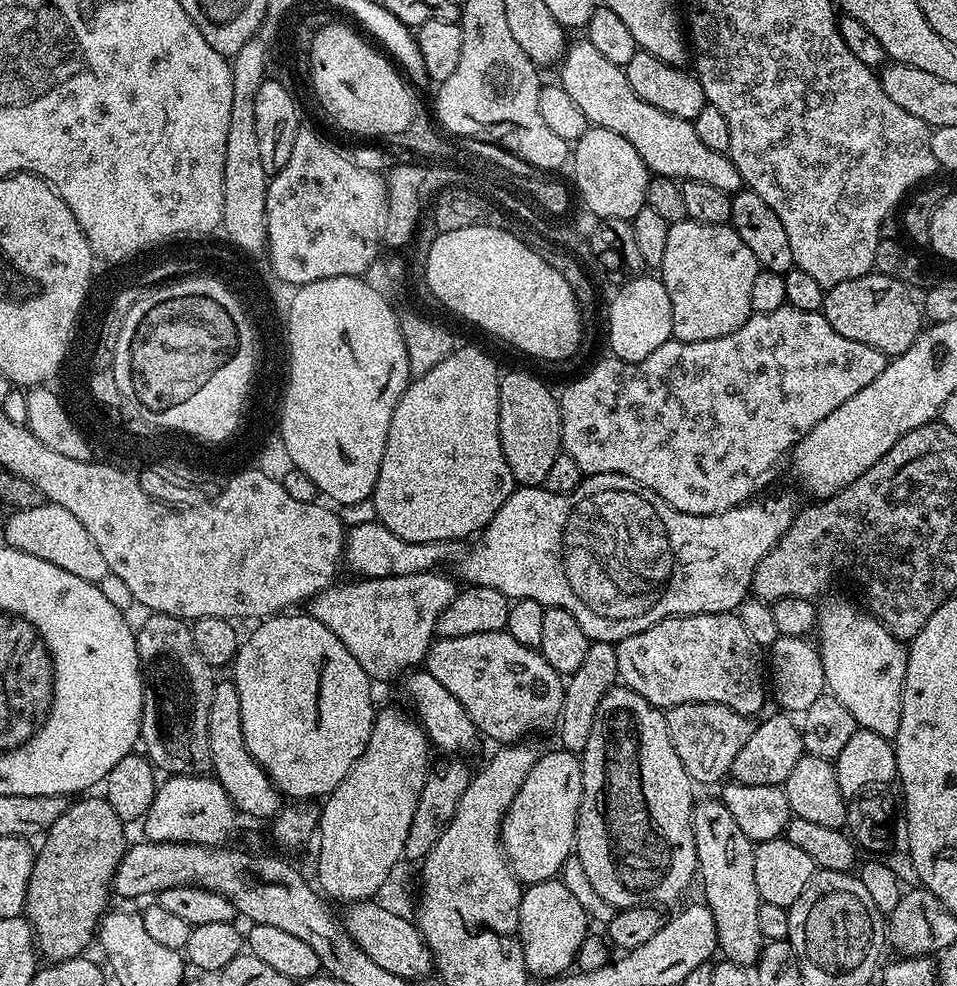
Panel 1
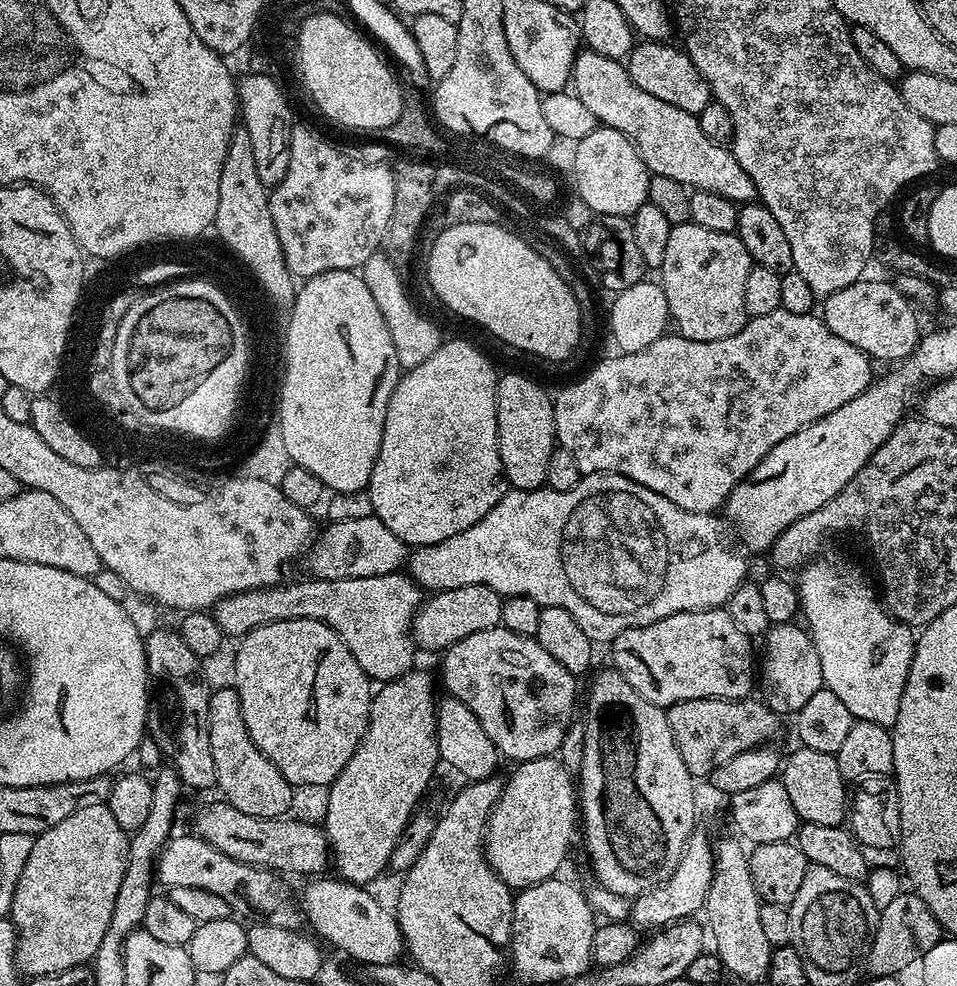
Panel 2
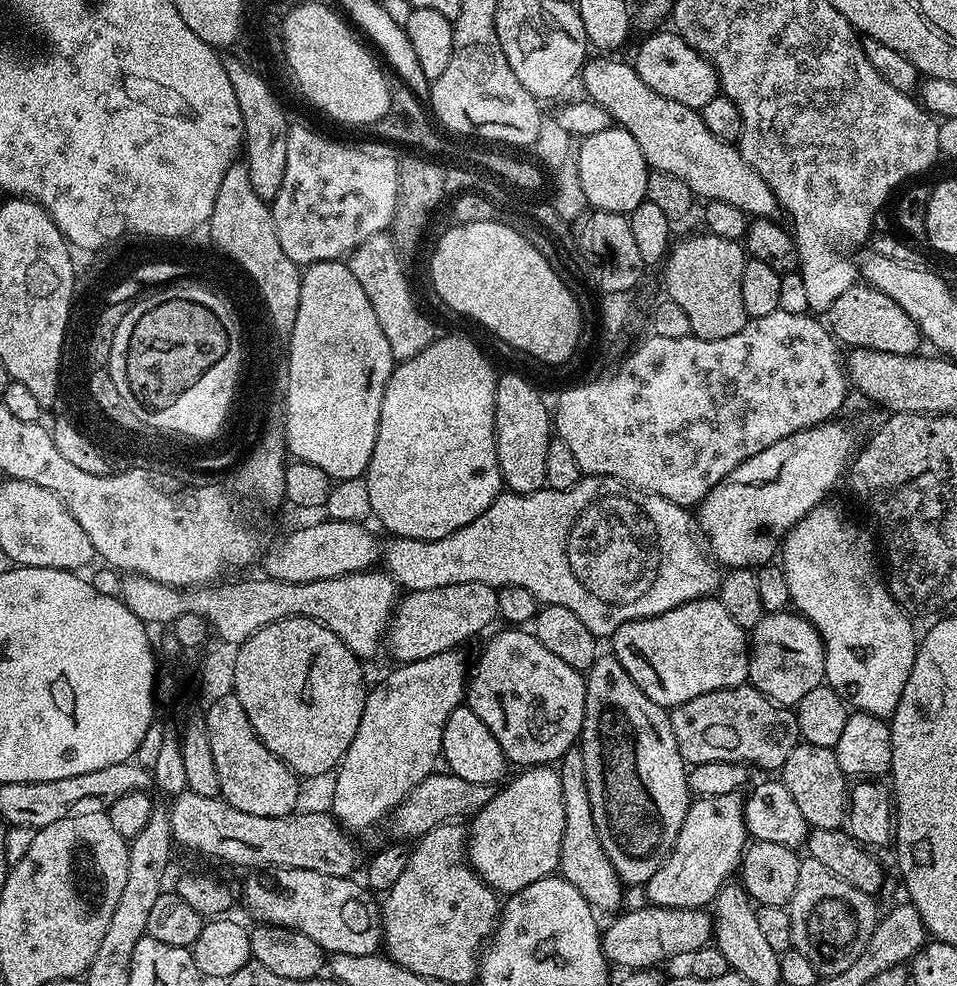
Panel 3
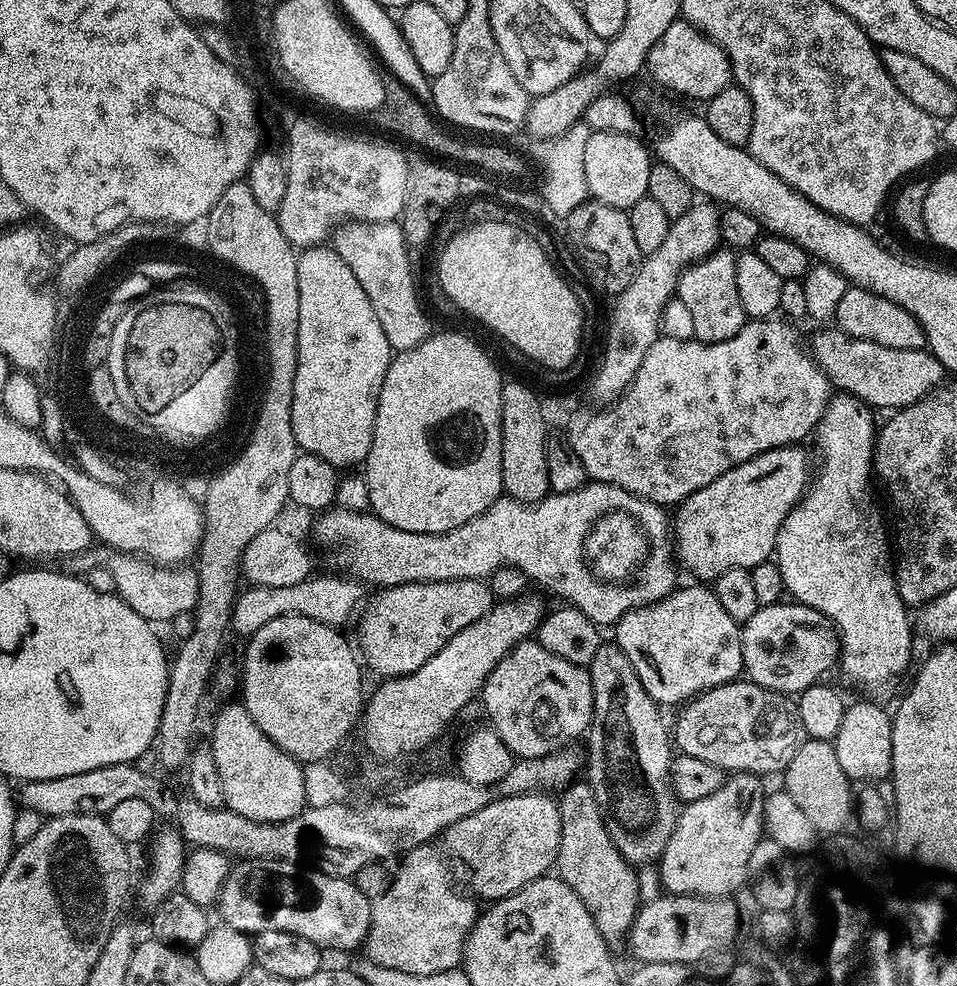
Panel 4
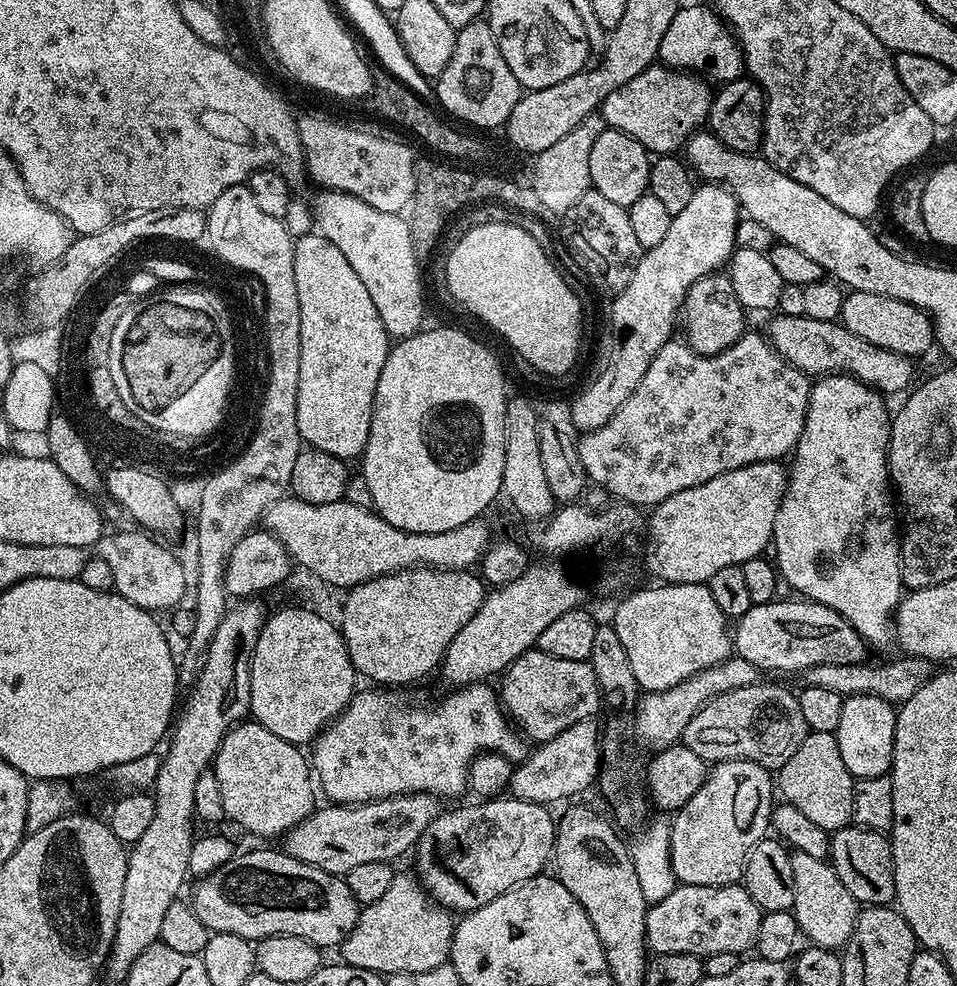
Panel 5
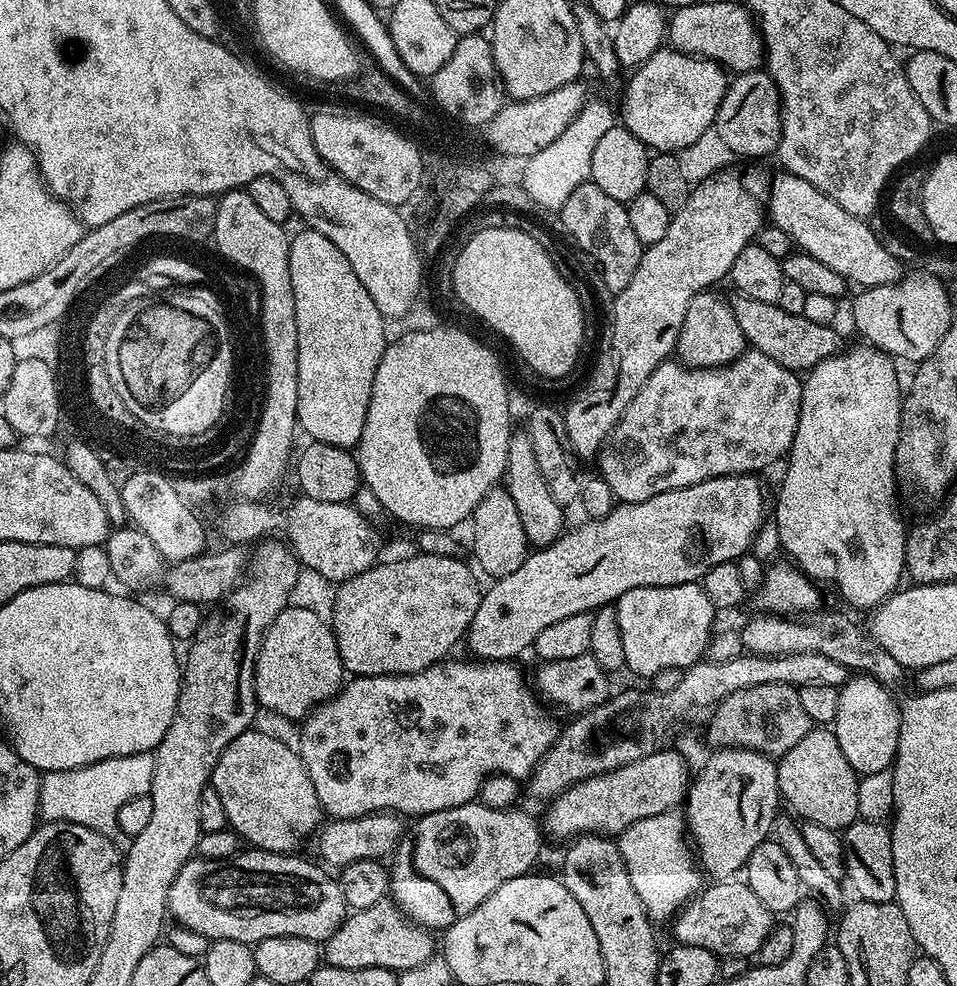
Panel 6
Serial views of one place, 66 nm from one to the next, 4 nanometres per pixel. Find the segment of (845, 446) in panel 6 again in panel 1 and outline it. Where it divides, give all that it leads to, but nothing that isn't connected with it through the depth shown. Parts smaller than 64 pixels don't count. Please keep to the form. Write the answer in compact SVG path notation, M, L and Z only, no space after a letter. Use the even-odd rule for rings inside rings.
M832 600L819 605L819 632L818 649L827 691L854 714L859 727L882 734L887 740L895 738L902 718L900 695L908 661L905 641L899 640L871 612L859 612L848 600Z

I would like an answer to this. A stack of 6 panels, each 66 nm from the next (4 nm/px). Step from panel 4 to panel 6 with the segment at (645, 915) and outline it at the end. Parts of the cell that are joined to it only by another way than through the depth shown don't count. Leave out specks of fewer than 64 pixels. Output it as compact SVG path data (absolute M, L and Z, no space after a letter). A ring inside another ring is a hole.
M729 878L712 885L701 887L700 891L676 913L671 921L673 941L676 944L702 946L702 950L715 952L717 957L755 957L762 942L772 932L774 913L754 895L754 890L740 878Z

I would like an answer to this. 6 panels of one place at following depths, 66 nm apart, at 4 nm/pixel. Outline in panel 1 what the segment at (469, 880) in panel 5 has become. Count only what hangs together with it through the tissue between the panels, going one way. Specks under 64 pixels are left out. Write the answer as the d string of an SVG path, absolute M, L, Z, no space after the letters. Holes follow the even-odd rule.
M555 750L537 759L536 765L526 774L526 782L518 790L514 802L510 802L510 810L504 815L500 827L500 843L504 846L504 855L508 857L508 865L521 885L540 884L560 875L560 867L573 855L576 847L576 819L580 813L582 802L582 774L584 766L581 757L574 752Z

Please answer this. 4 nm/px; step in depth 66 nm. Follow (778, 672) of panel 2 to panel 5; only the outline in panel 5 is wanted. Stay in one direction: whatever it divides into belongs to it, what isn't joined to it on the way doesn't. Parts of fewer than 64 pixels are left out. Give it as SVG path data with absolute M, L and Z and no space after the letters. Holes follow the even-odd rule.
M802 598L796 600L753 604L735 623L732 634L735 653L758 666L761 672L784 674L802 674L816 665L860 664L867 659L868 645L837 611Z

